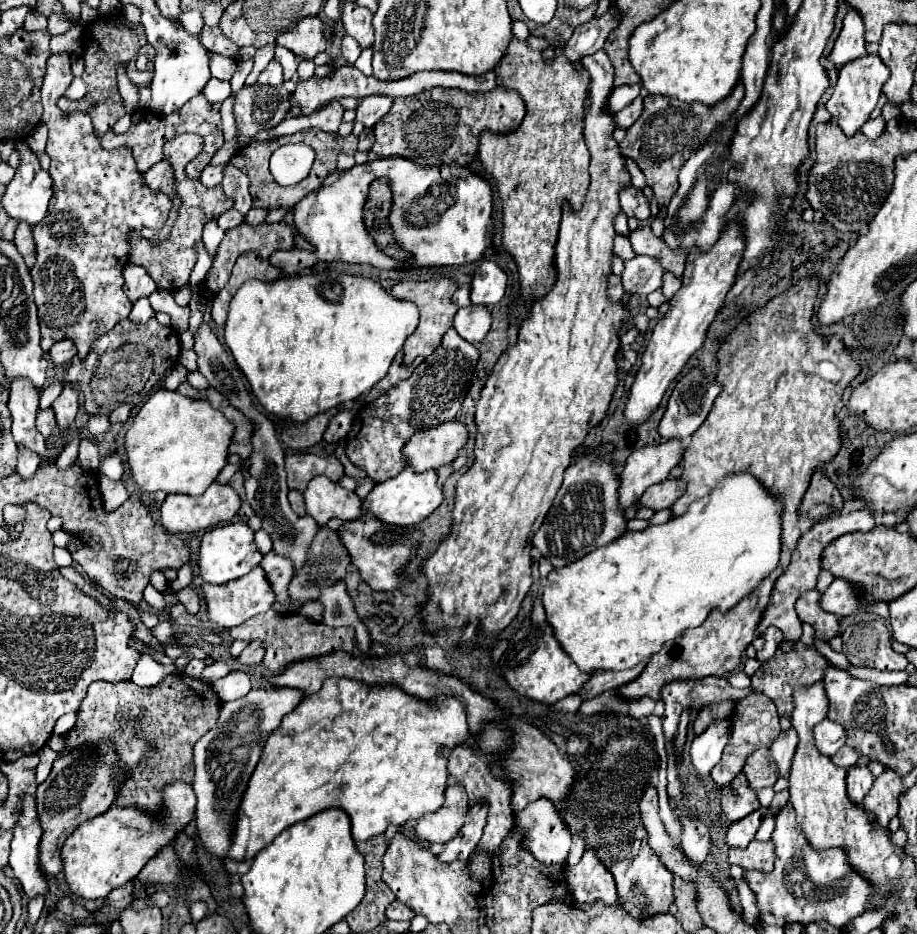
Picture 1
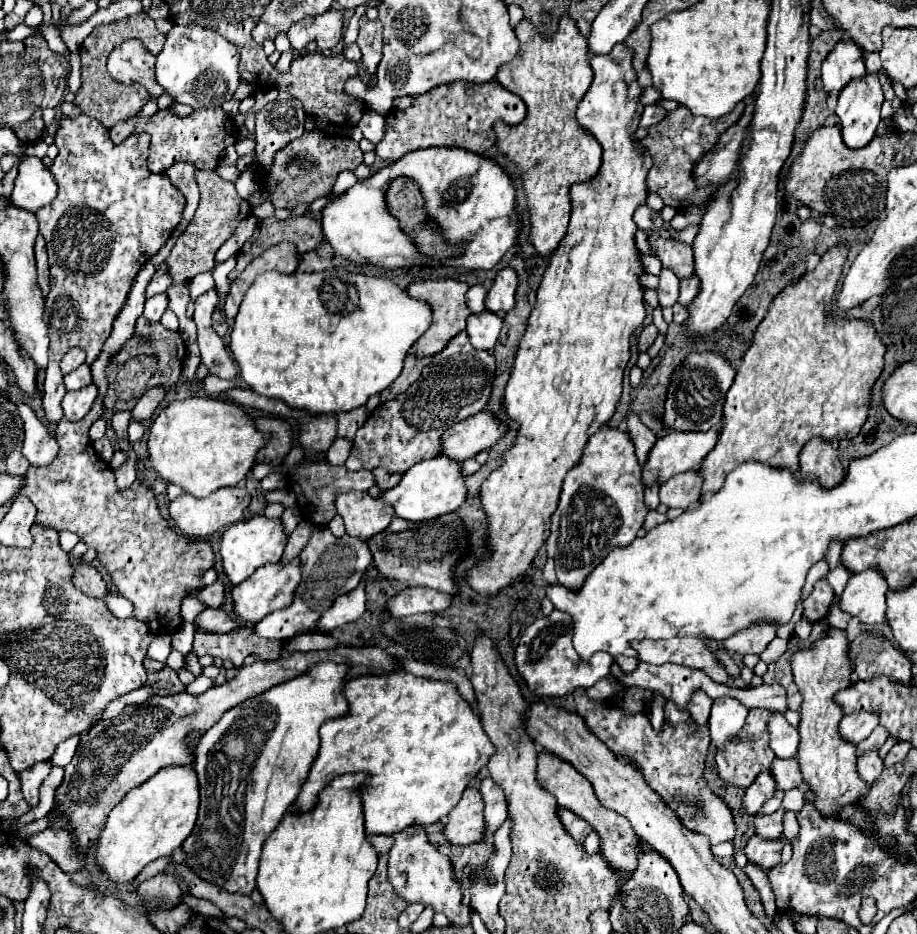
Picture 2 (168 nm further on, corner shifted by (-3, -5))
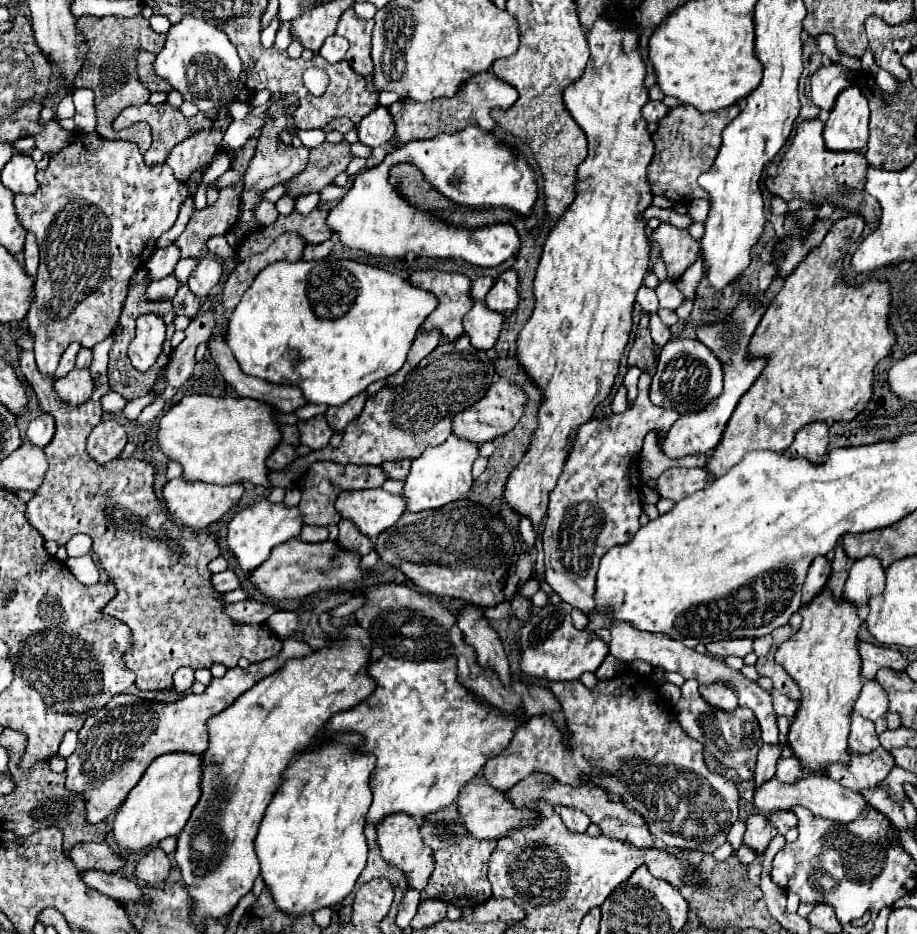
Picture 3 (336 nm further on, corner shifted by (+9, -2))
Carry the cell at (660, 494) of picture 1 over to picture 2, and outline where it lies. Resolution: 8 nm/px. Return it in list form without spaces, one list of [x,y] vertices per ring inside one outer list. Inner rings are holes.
[[[696,470],[676,474],[660,486],[660,502],[664,502],[668,508],[686,510],[690,504],[700,500],[702,482],[704,480]]]

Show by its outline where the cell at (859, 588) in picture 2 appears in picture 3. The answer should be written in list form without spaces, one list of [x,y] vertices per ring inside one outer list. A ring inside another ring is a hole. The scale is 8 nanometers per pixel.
[[[864,557],[854,561],[850,567],[842,599],[860,607],[868,605],[868,601],[884,591],[884,567],[876,557]]]

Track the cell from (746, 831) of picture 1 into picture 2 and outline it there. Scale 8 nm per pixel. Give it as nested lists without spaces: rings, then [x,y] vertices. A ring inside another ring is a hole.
[[[780,808],[778,812],[774,812],[774,814],[770,814],[770,816],[758,814],[756,820],[754,820],[754,824],[756,824],[756,834],[762,836],[762,838],[768,838],[768,840],[776,840],[776,838],[782,834],[784,814],[786,814],[786,808]]]

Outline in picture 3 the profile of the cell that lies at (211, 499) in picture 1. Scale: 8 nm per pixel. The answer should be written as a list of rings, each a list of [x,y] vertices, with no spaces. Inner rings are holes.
[[[178,477],[178,479],[172,479],[166,483],[162,495],[164,495],[168,513],[176,521],[180,521],[182,525],[192,527],[192,529],[204,529],[210,523],[218,521],[224,513],[228,513],[240,501],[242,493],[244,493],[242,483],[222,487],[222,485],[210,485],[210,483],[184,483],[184,479]]]

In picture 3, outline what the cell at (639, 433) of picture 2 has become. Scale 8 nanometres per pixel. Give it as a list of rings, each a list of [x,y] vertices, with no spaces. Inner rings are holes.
[[[620,387],[620,389],[616,391],[614,401],[611,403],[611,409],[615,414],[623,413],[628,409],[627,390],[624,389],[624,387]]]

